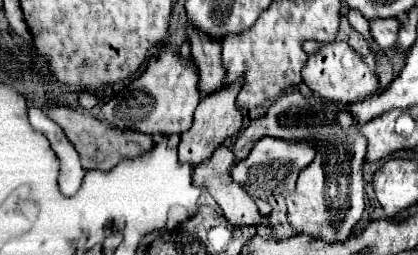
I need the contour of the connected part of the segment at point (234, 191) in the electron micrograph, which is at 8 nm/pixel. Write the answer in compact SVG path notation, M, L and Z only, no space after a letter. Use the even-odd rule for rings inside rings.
M226 146L216 148L214 154L204 160L204 164L196 164L194 166L194 176L192 176L194 184L204 186L212 194L212 198L218 202L218 206L222 208L222 212L224 212L224 216L226 216L226 220L230 224L234 224L234 226L266 226L268 222L260 214L256 202L246 194L246 190L240 184L236 184L236 182L230 180L230 168L232 168L232 164L234 164L234 154ZM202 174L206 174L204 184L202 184Z

